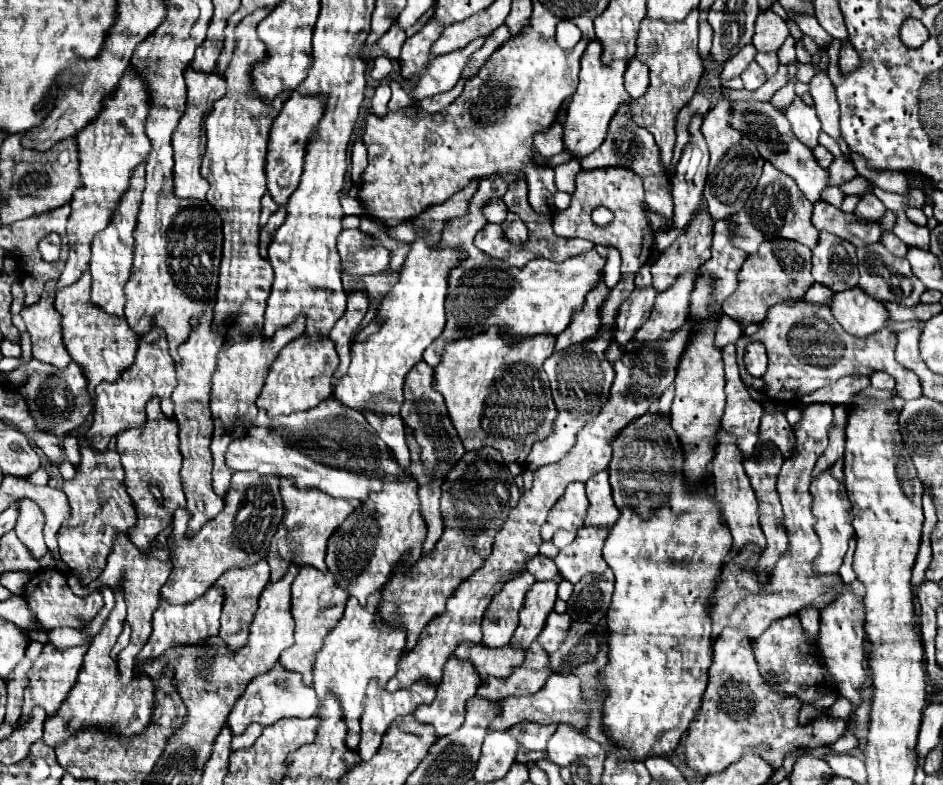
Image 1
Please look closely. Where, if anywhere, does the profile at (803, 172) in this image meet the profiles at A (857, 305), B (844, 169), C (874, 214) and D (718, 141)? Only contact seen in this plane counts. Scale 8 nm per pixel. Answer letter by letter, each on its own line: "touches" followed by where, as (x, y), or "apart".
A: apart
B: touches (829, 176)
C: apart
D: touches (745, 134)

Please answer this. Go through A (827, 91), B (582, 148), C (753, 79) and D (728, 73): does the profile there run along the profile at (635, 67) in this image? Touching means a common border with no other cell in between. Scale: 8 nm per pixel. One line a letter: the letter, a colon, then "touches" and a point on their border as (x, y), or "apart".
A: apart
B: touches (623, 81)
C: apart
D: apart

